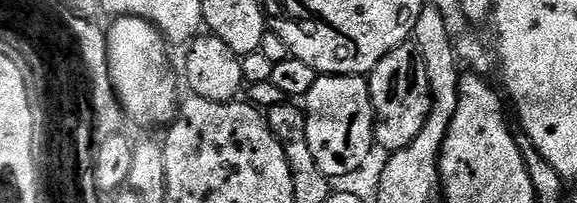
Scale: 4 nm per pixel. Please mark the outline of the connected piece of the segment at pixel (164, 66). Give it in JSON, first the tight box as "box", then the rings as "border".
{"box":[107,16,181,129],"border":[[[120,16],[114,23],[107,32],[107,53],[111,63],[111,80],[115,83],[115,93],[123,103],[126,119],[143,128],[162,129],[174,121],[181,103],[179,88],[175,85],[175,72],[167,57],[169,45],[163,33],[147,20]]]}

